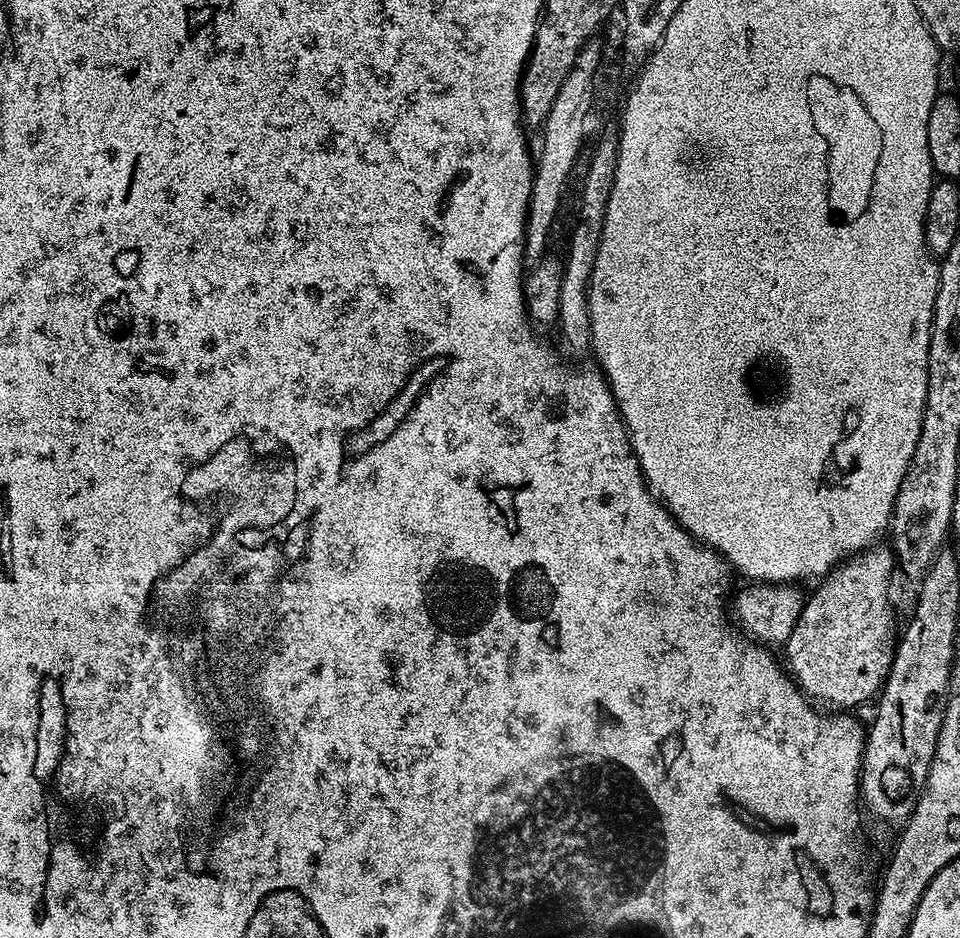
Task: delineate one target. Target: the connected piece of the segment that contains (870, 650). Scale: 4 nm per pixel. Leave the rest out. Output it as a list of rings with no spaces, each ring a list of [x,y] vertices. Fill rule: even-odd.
[[[880,547],[865,548],[855,556],[849,556],[813,587],[817,588],[812,597],[804,600],[798,622],[782,646],[783,663],[796,687],[809,701],[825,704],[820,706],[828,710],[856,710],[852,708],[868,699],[871,701],[884,687],[884,679],[892,665],[894,632],[892,636],[892,600],[888,597],[888,583],[892,580],[892,568],[894,572],[894,553],[891,547]]]

